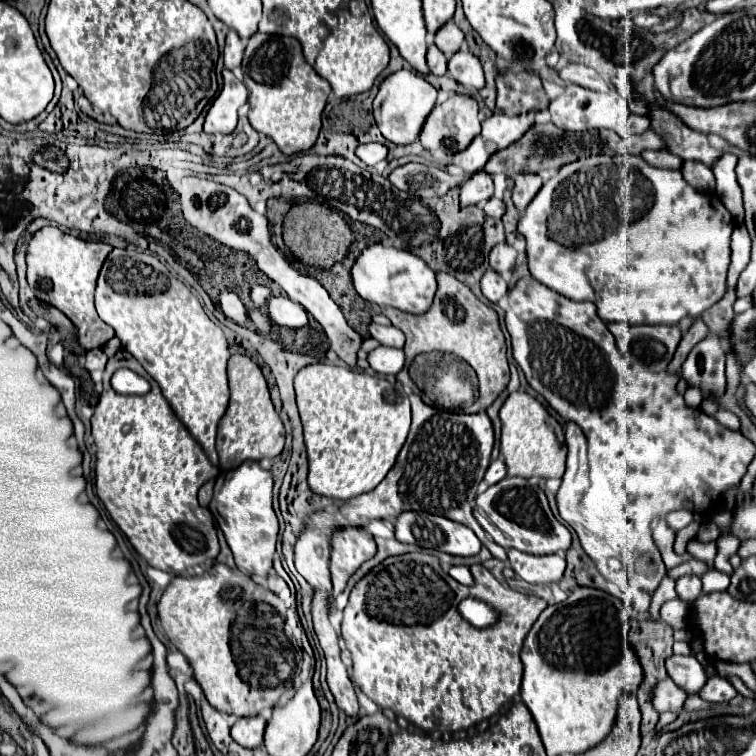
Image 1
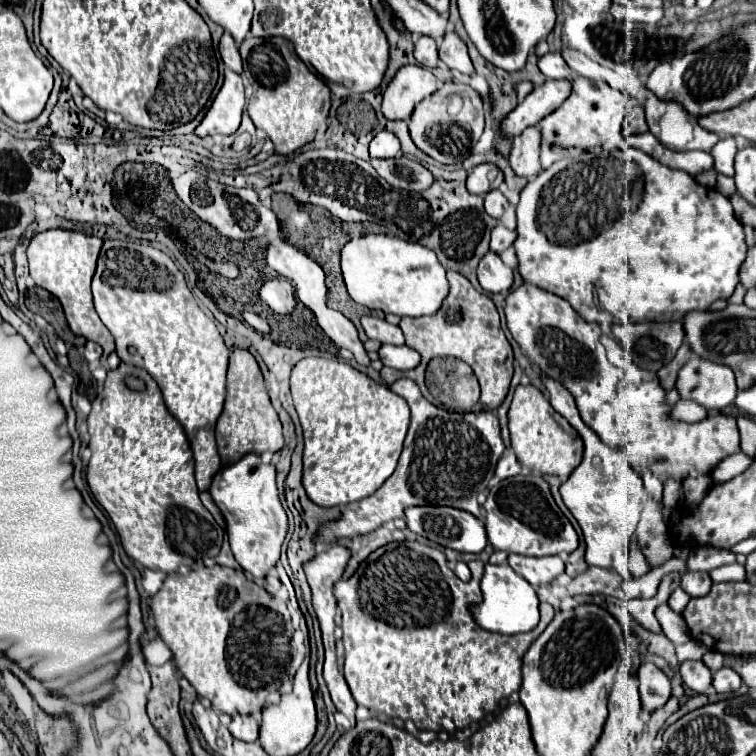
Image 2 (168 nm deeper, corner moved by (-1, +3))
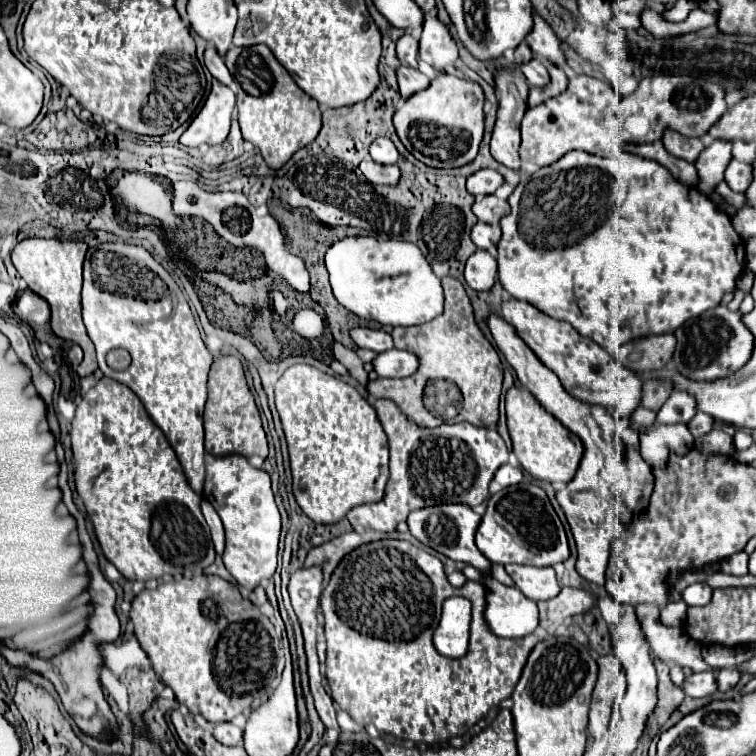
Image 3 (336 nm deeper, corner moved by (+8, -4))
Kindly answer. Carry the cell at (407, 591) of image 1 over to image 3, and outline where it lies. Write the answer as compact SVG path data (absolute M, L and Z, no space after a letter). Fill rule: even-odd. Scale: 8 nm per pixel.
M396 539L374 541L348 553L322 591L320 607L326 617L326 675L330 679L334 703L360 725L374 725L380 733L392 733L414 743L434 743L464 735L490 711L492 705L510 697L520 679L530 647L538 643L534 633L522 639L498 639L492 635L482 619L482 587L474 581L466 581L462 587L452 587L438 557L408 541ZM452 595L464 595L472 601L470 643L462 659L440 655L432 643L432 635L442 615L442 601Z

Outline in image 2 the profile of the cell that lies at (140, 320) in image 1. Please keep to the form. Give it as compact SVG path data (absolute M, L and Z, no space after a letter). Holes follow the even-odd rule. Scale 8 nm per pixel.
M97 274L93 284L93 302L101 322L115 338L115 352L121 362L147 370L159 384L167 410L179 420L191 444L197 486L201 492L209 490L213 476L221 468L215 444L215 424L225 400L225 374L229 360L229 348L225 346L217 326L197 306L183 274L175 276L171 288L149 292L109 286ZM129 346L135 346L137 354L129 354Z

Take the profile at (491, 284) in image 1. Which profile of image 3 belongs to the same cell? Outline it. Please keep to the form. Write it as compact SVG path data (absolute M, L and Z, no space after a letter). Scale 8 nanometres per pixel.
M478 249L474 255L470 255L468 263L466 263L466 283L474 289L474 291L490 291L494 281L496 281L496 259L488 253Z

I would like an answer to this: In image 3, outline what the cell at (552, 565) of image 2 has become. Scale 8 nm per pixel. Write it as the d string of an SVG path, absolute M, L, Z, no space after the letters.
M506 565L508 575L516 587L532 601L546 601L560 591L560 583L552 567L528 567L528 565Z

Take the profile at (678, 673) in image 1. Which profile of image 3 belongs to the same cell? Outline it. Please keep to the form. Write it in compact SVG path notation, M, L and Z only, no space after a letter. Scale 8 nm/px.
M692 673L684 679L684 693L688 697L710 697L712 693L716 693L716 673Z

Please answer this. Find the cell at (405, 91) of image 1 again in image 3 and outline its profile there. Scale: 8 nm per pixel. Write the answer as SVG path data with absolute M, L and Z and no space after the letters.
M406 65L398 67L396 75L398 75L398 87L400 87L400 97L402 99L408 99L414 93L424 91L430 85L430 79L424 73L420 73L418 69L406 67Z

